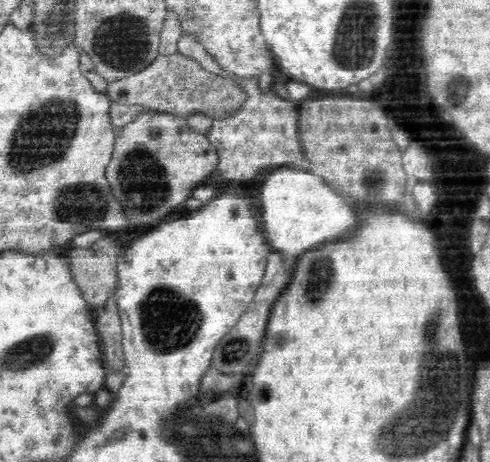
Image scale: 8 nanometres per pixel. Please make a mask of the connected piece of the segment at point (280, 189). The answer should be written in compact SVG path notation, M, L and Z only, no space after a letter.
M283 165L267 170L257 194L251 198L257 198L256 214L263 239L273 252L282 253L290 260L313 246L346 234L357 224L357 217L345 196L338 195L317 175L294 166Z

